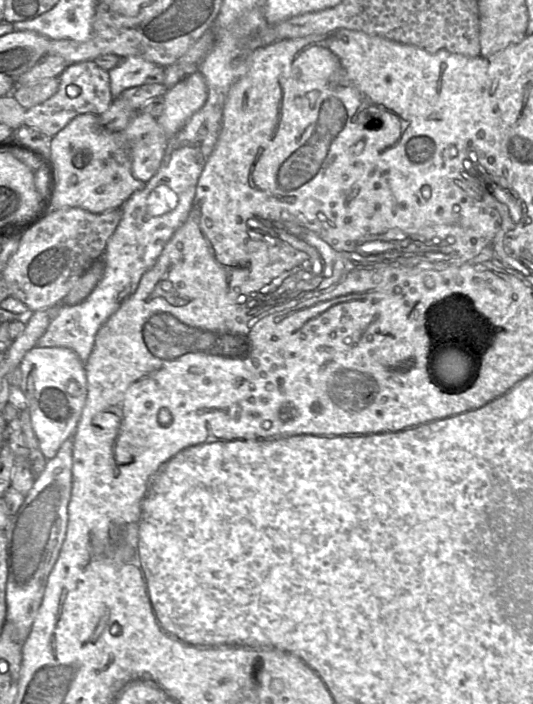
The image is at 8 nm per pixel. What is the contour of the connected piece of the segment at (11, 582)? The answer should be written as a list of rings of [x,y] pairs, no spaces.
[[[69,438],[60,446],[55,457],[47,460],[43,472],[35,479],[24,502],[5,528],[8,564],[6,622],[13,625],[16,639],[22,645],[30,634],[48,577],[65,539],[72,491],[72,464],[73,438]]]

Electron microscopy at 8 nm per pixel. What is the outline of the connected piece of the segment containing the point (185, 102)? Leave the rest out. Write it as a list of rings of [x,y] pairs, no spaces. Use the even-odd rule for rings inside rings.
[[[196,72],[164,94],[164,110],[156,118],[168,139],[175,136],[190,118],[203,107],[208,97],[204,76]]]

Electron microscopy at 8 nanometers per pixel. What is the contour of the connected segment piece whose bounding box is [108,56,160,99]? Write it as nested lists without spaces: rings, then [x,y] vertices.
[[[139,57],[122,58],[121,64],[108,71],[113,99],[119,98],[127,89],[145,84],[156,67],[160,66]]]

